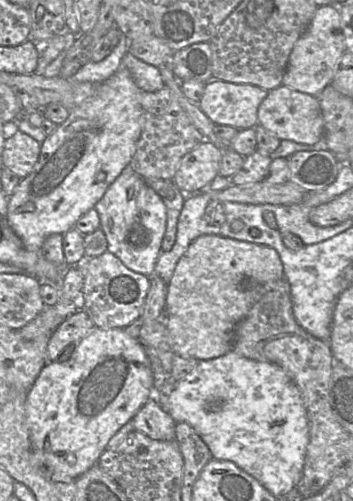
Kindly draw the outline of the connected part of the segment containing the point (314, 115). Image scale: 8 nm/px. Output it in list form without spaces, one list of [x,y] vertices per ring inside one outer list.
[[[283,85],[268,91],[258,107],[258,123],[280,140],[304,145],[314,145],[324,136],[323,115],[317,98]]]

